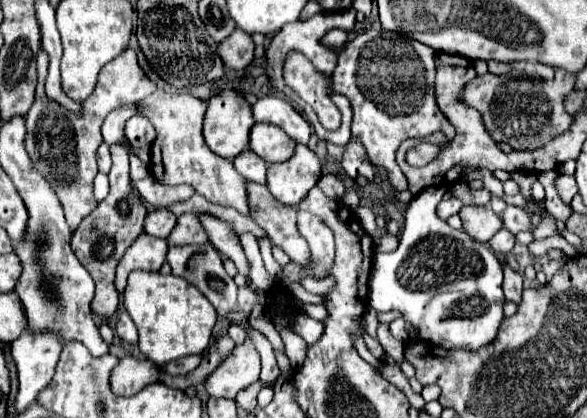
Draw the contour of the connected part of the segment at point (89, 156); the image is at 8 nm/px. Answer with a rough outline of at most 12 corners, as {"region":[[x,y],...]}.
{"region":[[128,47],[98,75],[82,117],[44,93],[26,115],[26,151],[74,231],[98,201],[102,121],[156,83]]}

